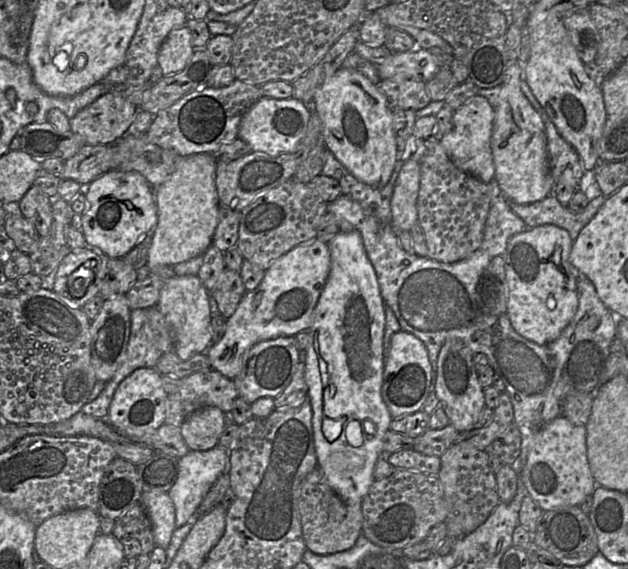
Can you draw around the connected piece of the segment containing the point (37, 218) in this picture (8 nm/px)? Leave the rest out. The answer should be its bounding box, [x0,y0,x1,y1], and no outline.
[19,185,52,237]

